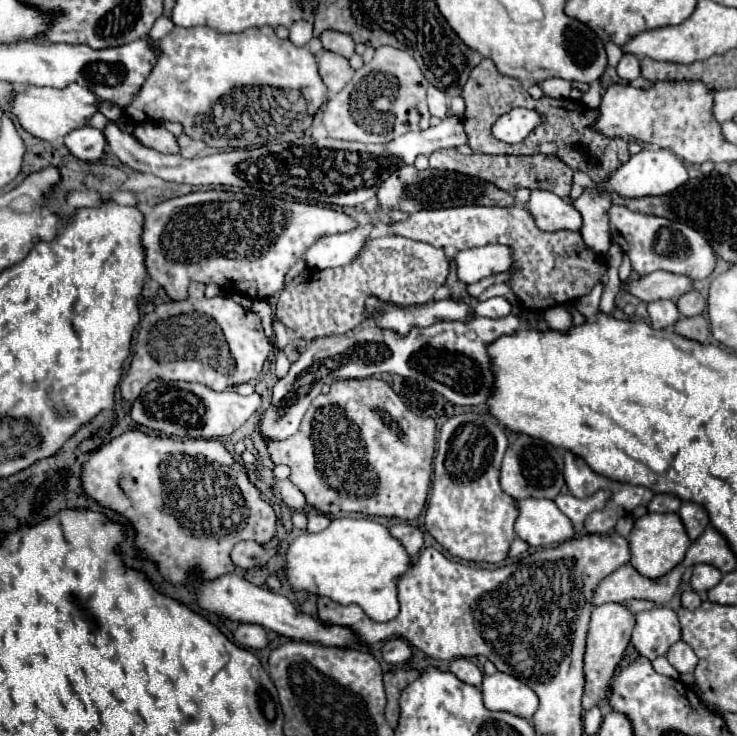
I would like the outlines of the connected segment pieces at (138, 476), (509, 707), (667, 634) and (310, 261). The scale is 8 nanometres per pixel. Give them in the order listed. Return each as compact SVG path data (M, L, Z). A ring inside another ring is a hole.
M130 430L130 432L110 440L108 444L104 444L100 450L96 450L92 454L92 458L82 468L82 486L84 486L84 492L90 498L94 498L96 502L100 502L106 508L112 508L112 510L124 514L134 524L134 528L136 528L136 546L142 550L144 556L152 558L158 564L158 570L164 576L164 580L168 580L172 584L190 584L190 570L202 570L202 574L206 574L206 578L220 578L222 574L236 572L236 566L230 560L230 552L232 552L236 542L240 542L240 540L254 540L258 544L268 544L276 536L276 520L278 518L276 518L274 508L262 498L260 490L250 482L248 472L242 466L242 462L238 462L232 456L232 452L216 438L210 438L210 440L204 440L204 438L180 440L180 438L160 436L160 434L146 434L142 430Z
M504 672L484 676L482 694L488 710L504 710L522 718L532 718L538 708L538 696L534 690Z
M658 606L654 610L636 614L632 644L648 660L666 656L670 646L678 640L680 640L680 624L672 608Z
M366 224L346 234L334 234L334 236L320 238L314 246L310 246L310 250L306 250L306 256L304 256L306 268L324 270L324 268L336 268L336 266L348 264L350 260L354 260L358 250L364 246L370 234L370 228L372 226Z

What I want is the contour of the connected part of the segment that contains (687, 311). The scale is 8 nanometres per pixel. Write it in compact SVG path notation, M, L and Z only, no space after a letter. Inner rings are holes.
M690 290L690 292L682 294L682 298L676 300L676 306L682 316L698 316L698 314L702 314L706 302L696 290Z

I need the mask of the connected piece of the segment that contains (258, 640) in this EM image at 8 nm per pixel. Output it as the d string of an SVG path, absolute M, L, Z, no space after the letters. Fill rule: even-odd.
M240 624L238 630L234 632L234 638L236 638L244 648L262 650L262 648L268 646L266 630L264 630L262 626L254 626L254 624Z

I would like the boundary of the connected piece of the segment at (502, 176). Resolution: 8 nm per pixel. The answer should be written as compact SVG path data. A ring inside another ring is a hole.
M446 148L446 150L436 150L434 154L430 154L430 166L440 168L440 170L462 172L468 176L478 176L482 180L494 182L498 188L508 190L508 192L514 192L518 188L530 188L530 190L542 188L542 190L550 190L558 194L560 198L570 196L572 170L556 156L544 156L544 154L536 154L536 156L490 156L490 154L464 156L456 148Z

